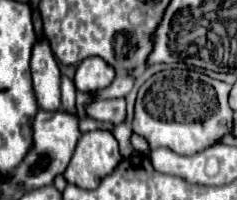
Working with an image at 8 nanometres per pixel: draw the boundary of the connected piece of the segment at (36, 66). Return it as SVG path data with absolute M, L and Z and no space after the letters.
M39 38L33 46L31 52L31 74L33 74L33 86L35 86L35 94L39 98L39 108L41 110L59 110L59 66L57 60L51 52L49 40L47 38Z

